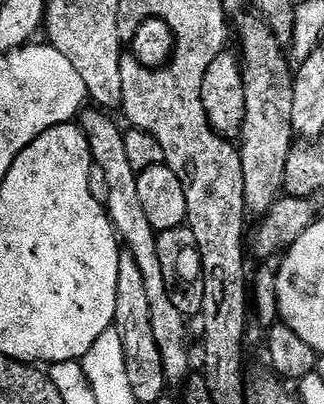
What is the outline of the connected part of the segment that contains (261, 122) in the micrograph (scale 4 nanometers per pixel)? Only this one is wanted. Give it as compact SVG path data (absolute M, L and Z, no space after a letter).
M256 20L245 24L240 38L247 104L240 133L240 151L245 209L251 215L263 216L272 209L287 181L289 154L296 138L293 128L295 73L293 67L290 68L287 53L280 49L281 40L265 21Z

